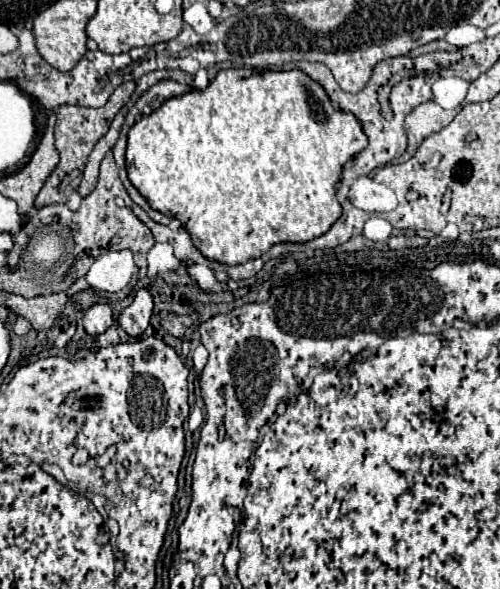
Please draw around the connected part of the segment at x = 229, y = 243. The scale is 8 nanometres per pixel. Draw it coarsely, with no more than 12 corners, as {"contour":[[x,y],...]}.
{"contour":[[222,69],[130,129],[128,179],[240,265],[342,215],[366,147],[300,69]]}

